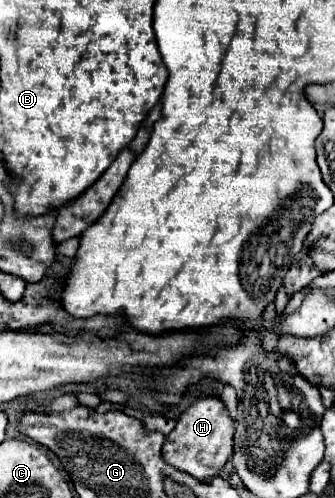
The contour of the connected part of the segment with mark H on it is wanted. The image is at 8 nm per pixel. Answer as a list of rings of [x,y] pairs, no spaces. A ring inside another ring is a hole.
[[[216,397],[198,399],[188,407],[186,413],[182,413],[172,433],[166,435],[162,457],[164,461],[168,461],[168,465],[196,477],[198,481],[212,481],[212,477],[220,473],[220,469],[232,455],[232,435],[234,423],[226,413],[224,403]]]

